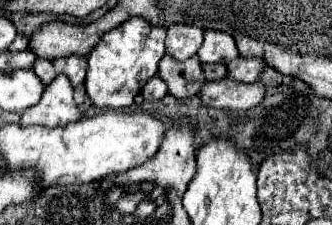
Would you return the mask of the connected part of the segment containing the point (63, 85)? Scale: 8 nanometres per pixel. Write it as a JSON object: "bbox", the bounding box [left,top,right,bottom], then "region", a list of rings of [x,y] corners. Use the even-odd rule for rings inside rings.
{"bbox":[22,75,82,127],"region":[[[58,75],[44,91],[38,105],[22,113],[22,125],[44,125],[44,127],[66,127],[72,121],[82,119],[74,103],[74,87],[66,75]]]}

